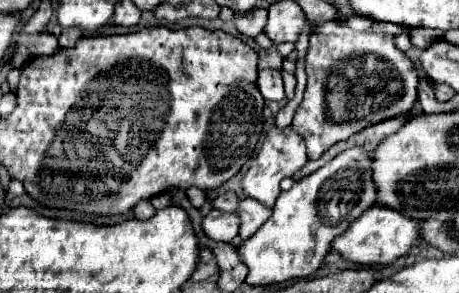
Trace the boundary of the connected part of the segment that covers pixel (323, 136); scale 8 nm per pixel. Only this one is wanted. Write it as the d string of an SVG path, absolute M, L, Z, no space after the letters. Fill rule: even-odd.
M338 19L312 29L306 75L308 85L294 113L292 129L306 141L308 159L318 159L336 141L348 139L362 127L408 113L416 101L416 67L406 53L396 47L394 37L386 33L356 33ZM332 79L350 81L336 81L332 85Z

